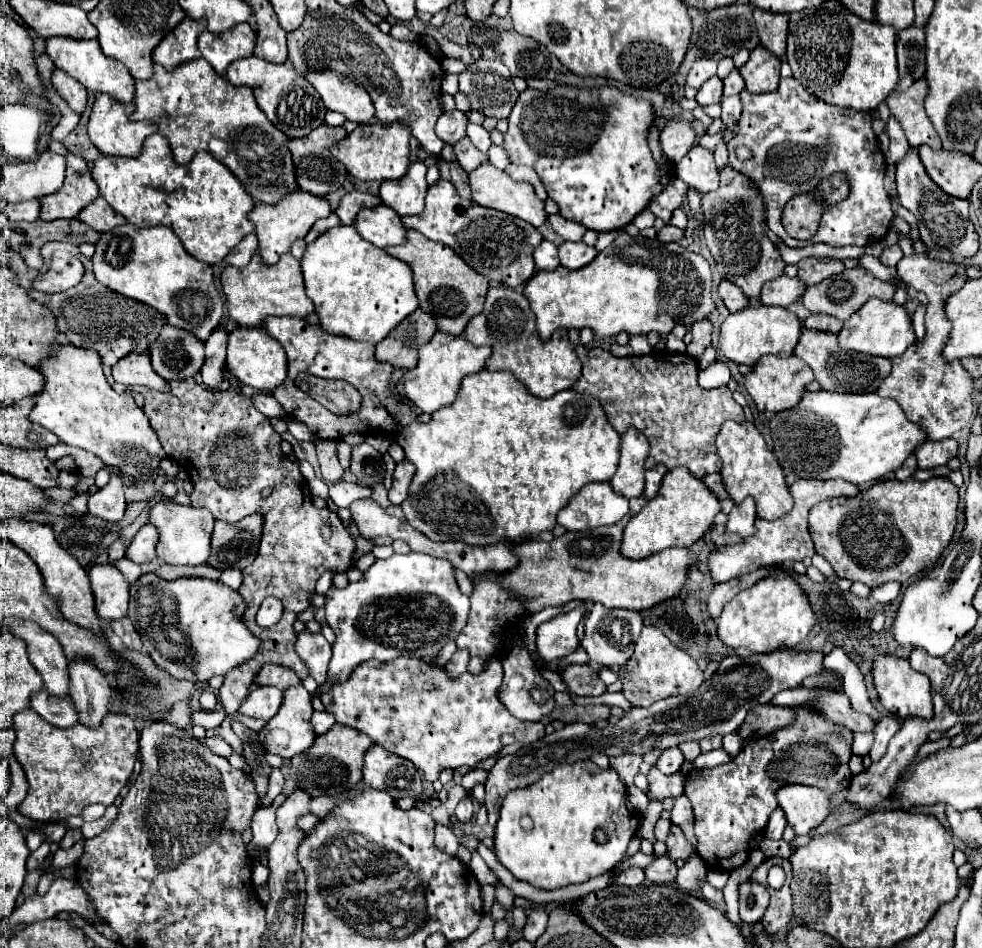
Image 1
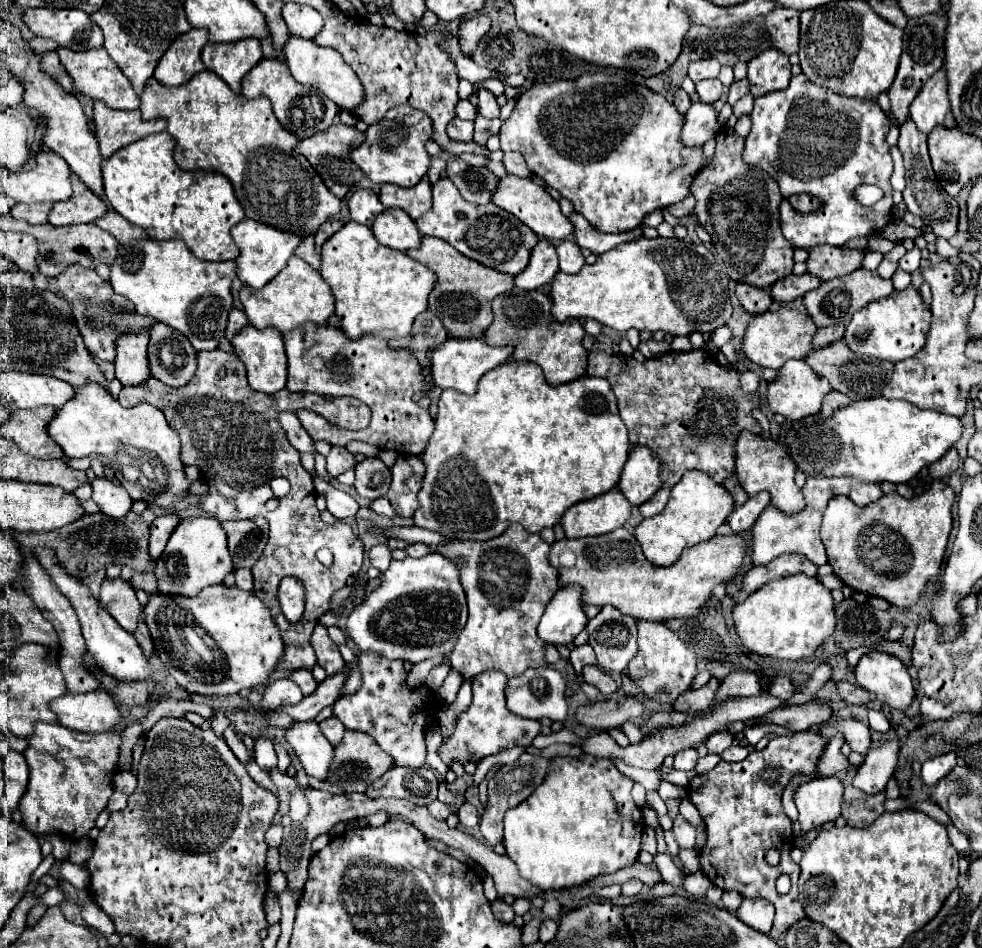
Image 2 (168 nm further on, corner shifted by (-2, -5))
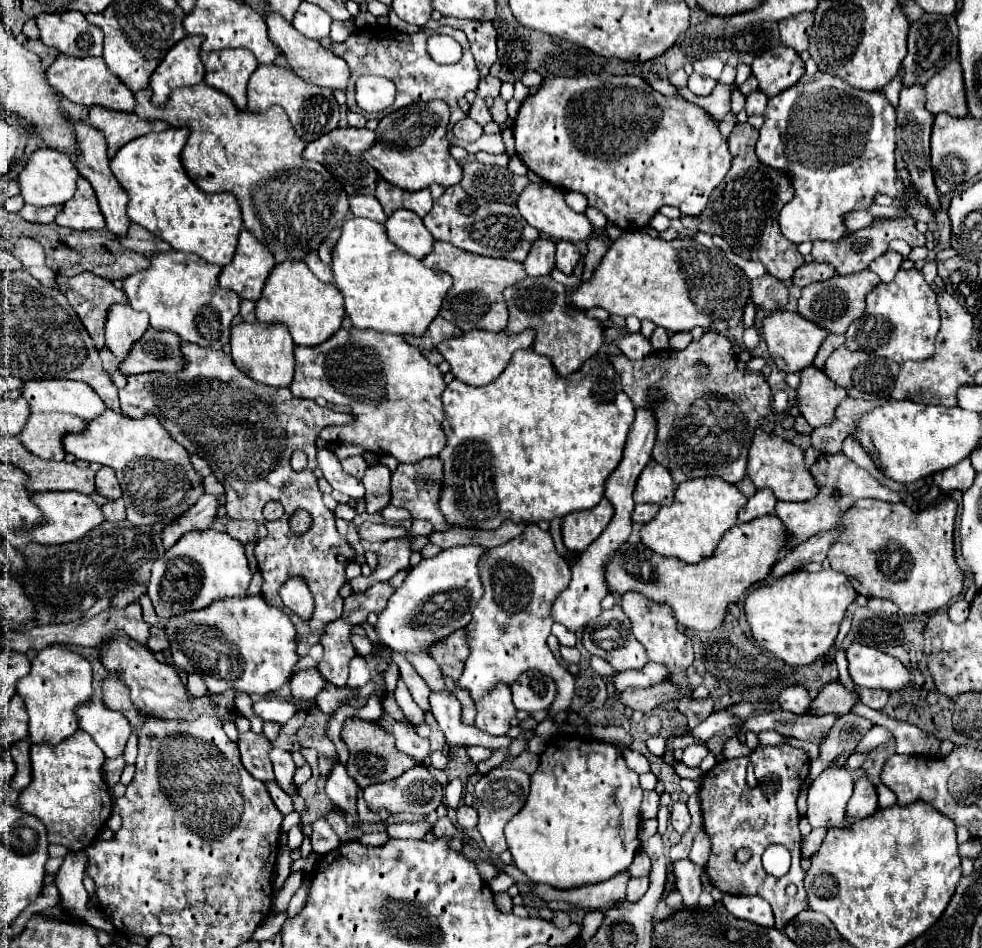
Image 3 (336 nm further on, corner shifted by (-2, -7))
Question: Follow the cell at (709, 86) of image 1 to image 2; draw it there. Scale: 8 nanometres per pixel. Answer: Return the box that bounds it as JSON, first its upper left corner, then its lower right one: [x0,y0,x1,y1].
[696,78,722,104]

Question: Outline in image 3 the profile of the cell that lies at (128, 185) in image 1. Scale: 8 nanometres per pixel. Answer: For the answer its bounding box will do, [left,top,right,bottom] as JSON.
[110,128,242,266]

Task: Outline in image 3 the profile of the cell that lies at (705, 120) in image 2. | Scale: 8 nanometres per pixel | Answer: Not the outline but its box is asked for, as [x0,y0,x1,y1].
[680,84,730,122]

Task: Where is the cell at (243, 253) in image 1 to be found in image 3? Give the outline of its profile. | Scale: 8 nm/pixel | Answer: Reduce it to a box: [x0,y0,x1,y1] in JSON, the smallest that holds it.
[122,250,240,350]

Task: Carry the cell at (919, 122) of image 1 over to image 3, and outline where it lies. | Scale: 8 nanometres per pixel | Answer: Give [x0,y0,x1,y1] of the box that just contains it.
[926,62,966,118]

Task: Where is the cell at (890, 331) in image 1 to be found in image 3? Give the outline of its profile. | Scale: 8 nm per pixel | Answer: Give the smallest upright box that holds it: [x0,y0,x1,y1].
[846,268,940,364]

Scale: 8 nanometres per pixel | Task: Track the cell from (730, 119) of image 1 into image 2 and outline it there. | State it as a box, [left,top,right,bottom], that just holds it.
[734,94,754,116]

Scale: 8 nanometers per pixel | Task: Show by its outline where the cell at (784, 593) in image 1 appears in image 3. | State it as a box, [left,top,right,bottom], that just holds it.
[744,570,858,666]

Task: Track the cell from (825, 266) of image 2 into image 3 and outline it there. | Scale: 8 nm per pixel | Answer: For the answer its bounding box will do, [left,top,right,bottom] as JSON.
[812,202,926,274]

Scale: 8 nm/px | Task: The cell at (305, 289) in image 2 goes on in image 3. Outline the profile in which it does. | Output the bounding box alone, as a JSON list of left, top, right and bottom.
[256,260,344,346]

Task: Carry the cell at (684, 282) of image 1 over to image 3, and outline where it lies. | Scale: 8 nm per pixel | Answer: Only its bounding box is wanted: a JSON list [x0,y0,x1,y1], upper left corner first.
[572,230,750,334]

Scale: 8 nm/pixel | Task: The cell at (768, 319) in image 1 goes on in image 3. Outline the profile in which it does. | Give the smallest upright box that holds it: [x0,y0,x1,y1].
[762,310,828,374]

